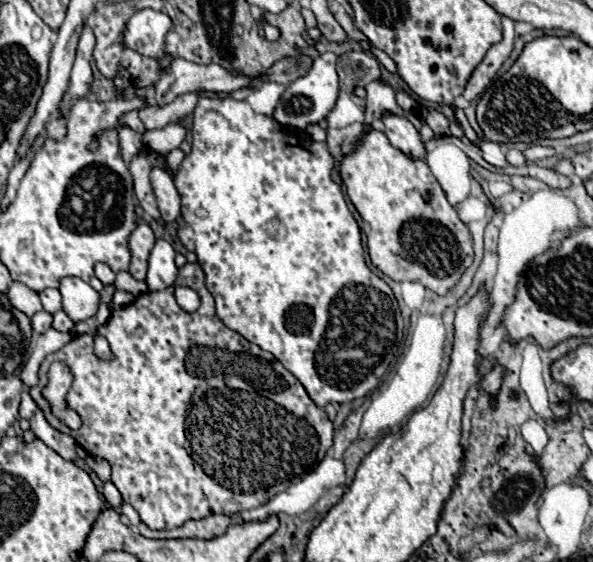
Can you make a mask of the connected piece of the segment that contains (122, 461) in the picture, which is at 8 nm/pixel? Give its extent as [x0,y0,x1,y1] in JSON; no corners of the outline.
[30,263,332,529]

